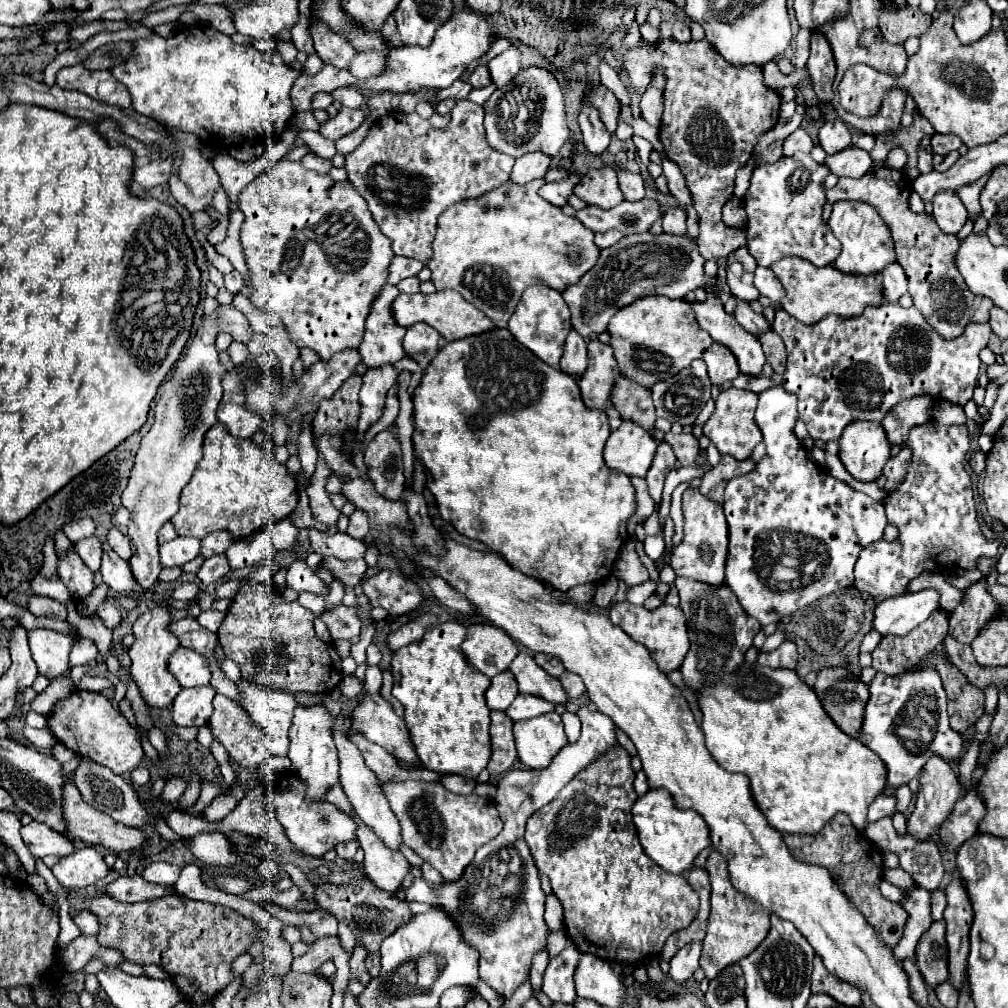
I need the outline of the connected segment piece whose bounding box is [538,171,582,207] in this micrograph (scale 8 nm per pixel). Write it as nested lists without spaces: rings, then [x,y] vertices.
[[[570,171],[566,179],[556,181],[556,183],[546,183],[538,193],[540,193],[540,197],[544,197],[548,203],[558,205],[558,207],[564,207],[564,205],[568,203],[568,197],[572,195],[572,189],[578,185],[580,177],[582,177],[582,175],[580,175],[578,171]]]

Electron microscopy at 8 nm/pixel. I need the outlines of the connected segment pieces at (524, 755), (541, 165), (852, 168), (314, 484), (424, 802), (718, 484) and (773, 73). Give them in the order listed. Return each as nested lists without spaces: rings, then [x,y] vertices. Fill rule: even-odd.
[[[556,711],[514,723],[518,759],[532,769],[544,769],[568,743],[562,719]]]
[[[540,151],[518,157],[514,163],[510,181],[524,185],[524,183],[530,183],[534,179],[542,179],[550,167],[550,161],[552,161],[552,157],[548,157],[546,153],[540,153]]]
[[[852,147],[852,149],[844,149],[840,153],[828,155],[824,165],[836,177],[862,177],[864,173],[868,173],[872,169],[872,159],[870,159],[868,151]]]
[[[318,457],[318,465],[314,475],[310,477],[310,487],[306,489],[308,499],[310,499],[310,509],[312,515],[326,525],[334,525],[340,517],[340,511],[332,505],[330,493],[326,491],[326,481],[332,473],[328,473],[328,465],[324,465],[324,457]]]
[[[388,781],[380,783],[390,809],[396,813],[404,843],[414,849],[426,863],[438,869],[444,881],[454,881],[462,875],[464,867],[472,863],[478,847],[494,839],[502,821],[496,805],[480,795],[454,795],[442,783],[420,781]]]
[[[724,455],[720,459],[720,463],[716,467],[712,467],[704,477],[702,477],[702,483],[698,487],[698,491],[704,495],[704,497],[710,497],[714,503],[722,505],[724,503],[724,489],[728,485],[728,481],[732,477],[738,477],[738,475],[744,475],[748,471],[754,469],[754,461],[752,459],[744,459],[744,461],[738,461],[730,455]]]
[[[774,61],[766,63],[762,67],[762,73],[764,73],[764,85],[768,85],[774,91],[780,91],[780,89],[784,89],[788,85],[796,85],[798,81],[802,81],[806,77],[802,71],[796,71],[792,75],[782,75],[780,69],[778,69],[778,65]]]

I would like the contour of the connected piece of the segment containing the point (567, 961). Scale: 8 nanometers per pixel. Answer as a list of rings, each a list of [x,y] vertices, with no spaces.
[[[570,945],[564,949],[558,957],[550,959],[550,965],[544,973],[542,991],[554,1001],[554,1003],[574,1003],[576,989],[572,981],[572,973],[576,971],[576,961],[580,961],[582,953],[576,949],[576,945]]]

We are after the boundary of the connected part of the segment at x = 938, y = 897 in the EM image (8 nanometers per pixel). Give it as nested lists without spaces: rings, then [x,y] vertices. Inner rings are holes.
[[[936,889],[932,891],[932,919],[938,921],[942,919],[942,913],[946,909],[946,895],[942,889]]]

